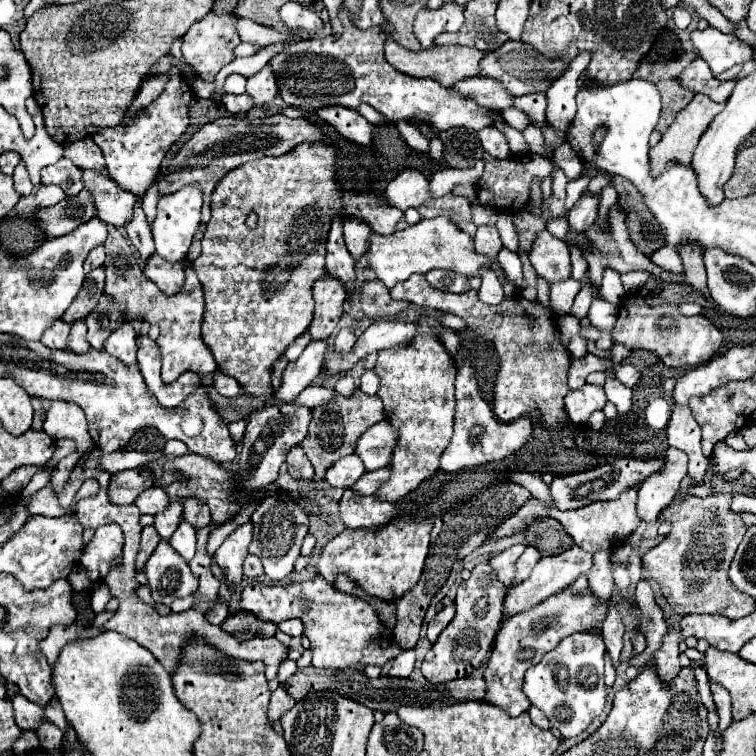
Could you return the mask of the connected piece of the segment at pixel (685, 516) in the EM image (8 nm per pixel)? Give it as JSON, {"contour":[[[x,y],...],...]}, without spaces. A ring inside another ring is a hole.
{"contour":[[[717,494],[711,498],[687,496],[685,500],[671,502],[667,508],[663,508],[659,518],[661,522],[671,524],[671,532],[661,540],[661,544],[647,550],[641,558],[643,578],[655,580],[665,600],[681,616],[719,614],[737,620],[751,614],[755,606],[755,600],[743,592],[737,592],[727,576],[729,560],[747,530],[741,522],[741,516],[729,510],[729,502],[729,494]],[[713,556],[725,558],[717,560]],[[701,574],[707,574],[707,578]]]}

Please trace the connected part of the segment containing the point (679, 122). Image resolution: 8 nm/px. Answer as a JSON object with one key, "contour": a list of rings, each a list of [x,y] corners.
{"contour":[[[695,94],[691,104],[677,114],[669,130],[663,134],[661,142],[651,148],[651,160],[653,160],[653,174],[663,170],[667,162],[681,162],[689,164],[691,156],[697,148],[697,142],[713,116],[721,112],[723,104],[715,104],[705,94]]]}

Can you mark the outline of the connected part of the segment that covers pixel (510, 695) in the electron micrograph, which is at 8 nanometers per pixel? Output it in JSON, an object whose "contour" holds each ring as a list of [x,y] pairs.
{"contour":[[[561,590],[559,594],[553,594],[549,600],[537,604],[537,608],[529,608],[505,620],[501,624],[501,630],[497,632],[489,664],[485,668],[485,702],[505,710],[509,716],[523,714],[531,706],[521,690],[523,674],[531,666],[535,666],[551,648],[555,648],[565,636],[573,632],[591,632],[595,628],[601,630],[605,616],[607,606],[599,604],[589,590],[585,590],[585,596],[575,596],[569,590]]]}

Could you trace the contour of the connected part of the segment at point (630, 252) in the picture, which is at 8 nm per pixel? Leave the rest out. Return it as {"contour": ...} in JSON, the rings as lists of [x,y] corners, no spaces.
{"contour":[[[617,204],[611,208],[609,230],[599,230],[597,226],[593,226],[589,232],[585,232],[585,236],[591,240],[591,248],[589,248],[589,250],[583,250],[583,254],[585,254],[587,262],[589,262],[589,274],[587,274],[587,278],[589,278],[595,286],[599,286],[599,282],[601,282],[601,272],[603,272],[603,268],[607,268],[607,266],[613,268],[613,270],[617,270],[619,274],[629,272],[629,270],[639,270],[639,272],[647,272],[647,274],[651,274],[651,276],[657,276],[657,278],[663,280],[663,282],[677,282],[677,284],[683,282],[683,274],[675,274],[675,272],[663,270],[661,266],[653,264],[649,256],[645,256],[643,252],[639,252],[639,250],[635,248],[635,244],[633,244],[631,238],[629,238],[629,232],[627,232],[625,224],[623,224],[623,216],[621,216],[621,210],[619,210]]]}

